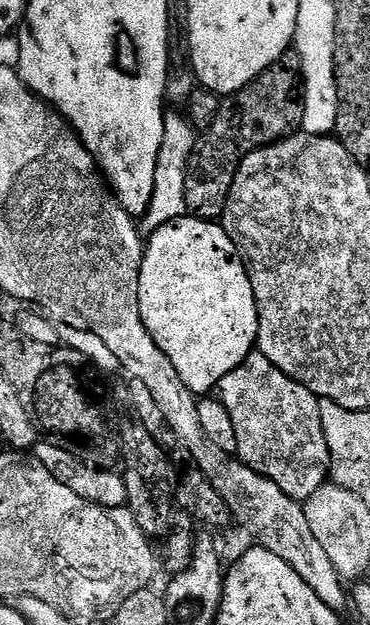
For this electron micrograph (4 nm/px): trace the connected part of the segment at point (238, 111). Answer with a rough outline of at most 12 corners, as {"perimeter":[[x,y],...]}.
{"perimeter":[[302,59],[221,100],[188,160],[188,213],[220,219],[236,168],[301,132]]}

